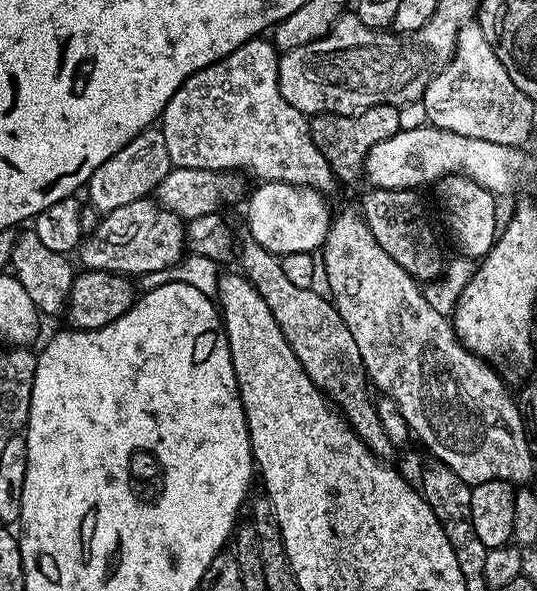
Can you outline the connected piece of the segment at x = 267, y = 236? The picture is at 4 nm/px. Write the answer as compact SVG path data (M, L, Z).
M282 182L257 183L257 188L247 193L248 232L251 243L265 248L273 256L285 257L303 252L315 253L324 243L328 228L332 225L333 213L315 188Z

